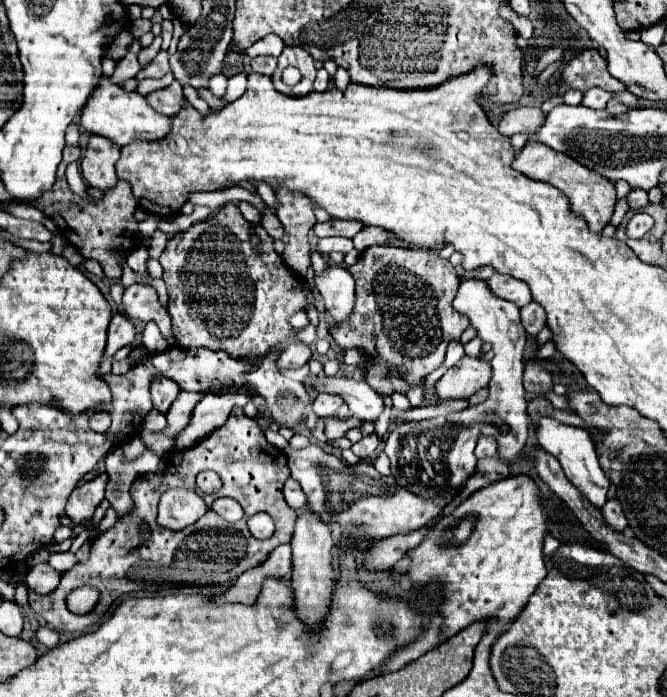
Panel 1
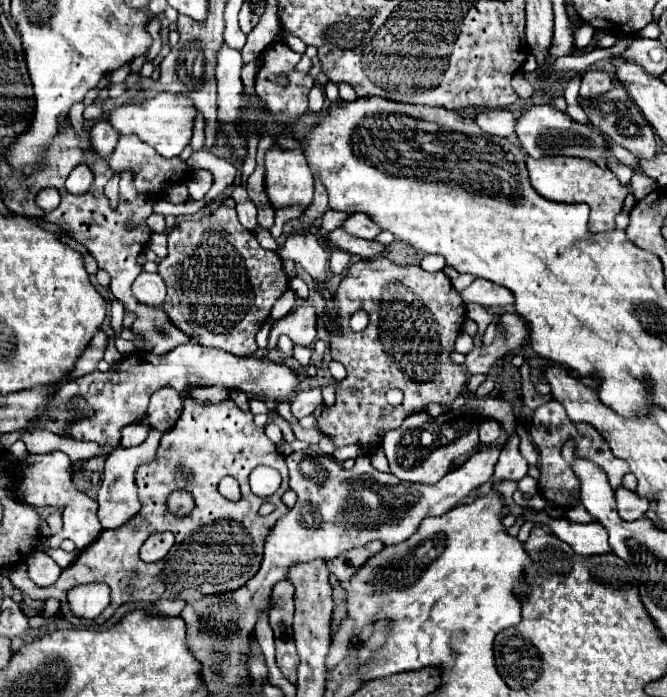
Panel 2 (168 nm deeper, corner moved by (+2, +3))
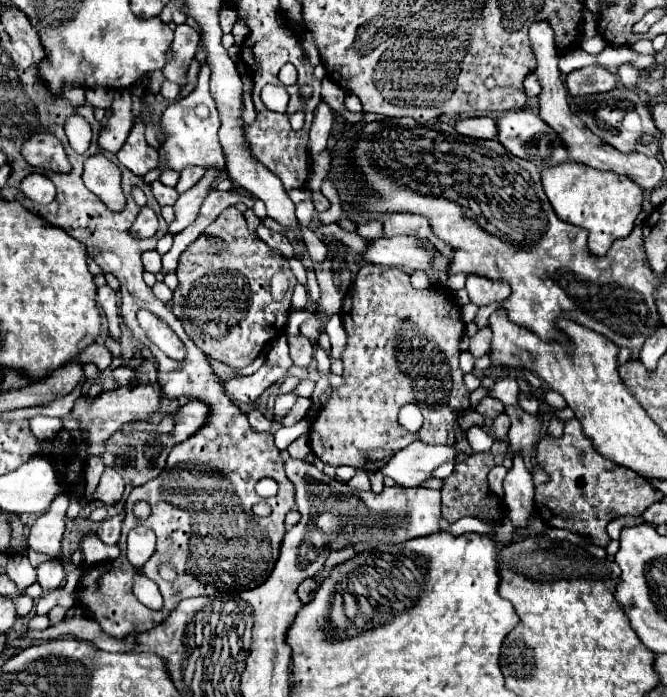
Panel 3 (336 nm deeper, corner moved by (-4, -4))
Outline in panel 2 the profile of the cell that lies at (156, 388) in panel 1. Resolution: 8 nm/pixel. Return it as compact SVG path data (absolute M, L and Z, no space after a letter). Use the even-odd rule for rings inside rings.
M162 388L158 390L158 394L150 398L146 418L156 430L168 432L174 428L180 414L182 414L182 396L176 390Z

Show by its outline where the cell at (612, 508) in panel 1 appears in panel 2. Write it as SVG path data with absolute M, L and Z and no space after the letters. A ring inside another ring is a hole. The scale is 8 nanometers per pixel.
M626 488L616 490L616 504L618 504L618 514L624 520L638 520L650 508L648 498L642 498L642 496L626 490Z

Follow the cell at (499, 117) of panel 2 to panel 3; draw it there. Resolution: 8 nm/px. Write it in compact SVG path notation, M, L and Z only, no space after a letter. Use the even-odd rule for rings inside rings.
M492 117L462 119L456 123L456 131L472 139L496 139L496 119Z

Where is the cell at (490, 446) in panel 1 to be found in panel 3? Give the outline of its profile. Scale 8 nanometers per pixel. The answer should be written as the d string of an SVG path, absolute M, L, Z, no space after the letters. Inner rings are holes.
M504 415L504 417L498 417L494 423L492 423L492 427L490 427L490 433L496 437L496 439L504 439L506 437L506 433L508 433L508 417Z

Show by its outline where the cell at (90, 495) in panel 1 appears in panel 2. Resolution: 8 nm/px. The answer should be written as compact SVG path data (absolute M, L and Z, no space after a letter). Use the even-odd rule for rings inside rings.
M54 450L48 454L29 454L26 460L20 462L20 478L16 482L16 496L32 506L50 506L62 510L62 530L60 538L68 538L76 544L76 550L88 548L102 532L102 526L98 522L98 504L88 498L86 494L78 492L72 484L72 462L64 452Z

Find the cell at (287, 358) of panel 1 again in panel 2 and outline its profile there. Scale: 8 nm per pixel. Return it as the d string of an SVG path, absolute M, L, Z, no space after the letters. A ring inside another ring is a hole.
M298 304L286 318L272 322L267 349L276 346L280 335L286 334L294 344L310 346L316 340L316 322L318 314L312 304Z

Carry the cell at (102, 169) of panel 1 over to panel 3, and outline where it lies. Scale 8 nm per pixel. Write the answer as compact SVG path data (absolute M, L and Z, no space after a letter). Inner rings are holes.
M118 89L114 93L114 103L112 103L112 115L104 129L100 131L98 145L102 149L108 149L112 153L118 153L118 149L126 143L126 137L132 129L132 99L130 99L130 89Z

